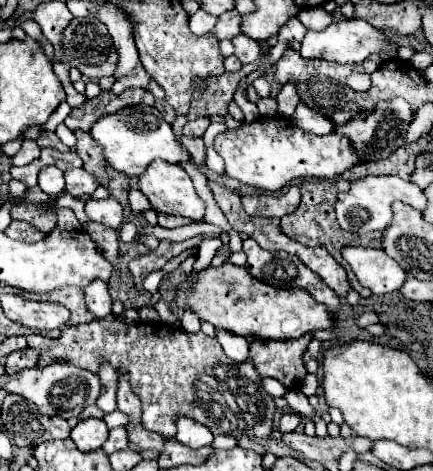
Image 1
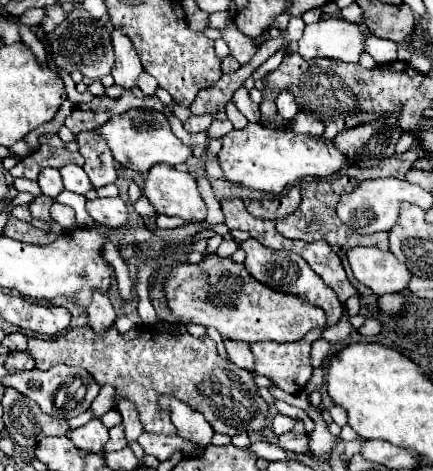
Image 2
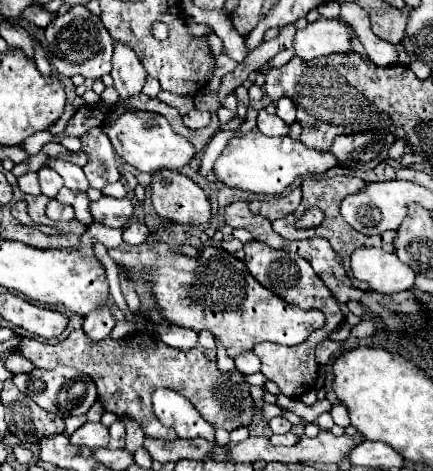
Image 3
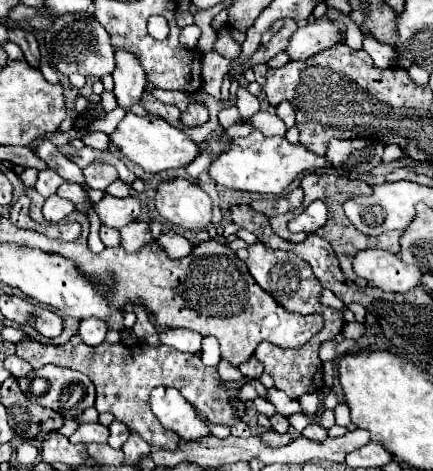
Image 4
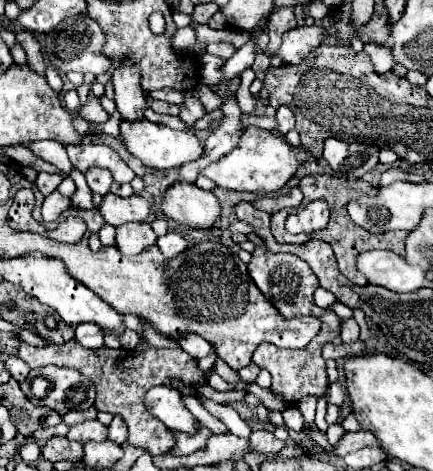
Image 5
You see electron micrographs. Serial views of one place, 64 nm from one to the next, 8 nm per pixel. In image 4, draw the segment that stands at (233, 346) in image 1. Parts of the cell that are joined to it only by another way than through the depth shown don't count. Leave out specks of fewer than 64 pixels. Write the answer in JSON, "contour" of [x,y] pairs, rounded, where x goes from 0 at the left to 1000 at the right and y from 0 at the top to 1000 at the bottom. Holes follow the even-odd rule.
{"contour":[[[577,756],[577,764],[568,764],[568,769],[559,769],[559,773],[550,777],[550,786],[554,786],[564,798],[596,803],[596,798],[605,794],[605,773],[600,773],[587,756]]]}

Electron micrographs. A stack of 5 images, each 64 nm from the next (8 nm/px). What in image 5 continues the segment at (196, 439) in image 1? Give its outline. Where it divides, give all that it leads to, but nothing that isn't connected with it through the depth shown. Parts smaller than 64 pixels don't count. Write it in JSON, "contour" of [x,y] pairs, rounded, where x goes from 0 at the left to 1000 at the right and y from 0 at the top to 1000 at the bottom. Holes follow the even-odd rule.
{"contour":[[[356,820],[342,828],[333,858],[351,883],[383,900],[383,909],[406,917],[457,917],[462,900],[439,879],[439,870],[420,854],[420,837],[393,820]]]}

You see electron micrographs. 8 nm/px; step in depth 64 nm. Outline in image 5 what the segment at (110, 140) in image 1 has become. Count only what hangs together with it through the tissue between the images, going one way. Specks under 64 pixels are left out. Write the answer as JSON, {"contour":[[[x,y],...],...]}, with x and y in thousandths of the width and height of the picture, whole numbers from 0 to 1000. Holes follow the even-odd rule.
{"contour":[[[337,251],[309,255],[309,259],[282,255],[277,259],[277,285],[273,285],[273,293],[282,297],[282,306],[291,310],[291,318],[305,331],[314,331],[333,352],[356,357],[356,361],[411,357],[411,352],[420,352],[430,344],[457,340],[467,331],[467,323],[471,323],[467,293],[448,276],[434,276],[434,280],[397,276],[397,272],[379,268],[379,263],[360,263],[360,259],[346,259]]]}

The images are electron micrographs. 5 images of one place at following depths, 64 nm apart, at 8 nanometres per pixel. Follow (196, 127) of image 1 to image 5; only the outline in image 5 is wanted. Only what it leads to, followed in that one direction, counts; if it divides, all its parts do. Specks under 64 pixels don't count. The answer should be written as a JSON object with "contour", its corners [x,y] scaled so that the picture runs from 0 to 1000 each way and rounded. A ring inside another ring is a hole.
{"contour":[[[430,195],[425,200],[425,221],[416,225],[416,251],[430,263],[448,263],[453,255],[476,246],[476,229],[467,225],[467,217],[453,208],[453,195]]]}

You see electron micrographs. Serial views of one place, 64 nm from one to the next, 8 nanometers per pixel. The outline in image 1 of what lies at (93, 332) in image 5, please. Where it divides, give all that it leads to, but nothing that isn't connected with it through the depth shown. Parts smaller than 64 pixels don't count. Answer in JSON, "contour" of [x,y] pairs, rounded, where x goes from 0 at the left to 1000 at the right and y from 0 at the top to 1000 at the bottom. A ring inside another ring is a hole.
{"contour":[[[212,594],[199,611],[199,650],[217,667],[217,675],[240,675],[259,667],[259,633],[249,620],[249,599],[240,594]]]}

